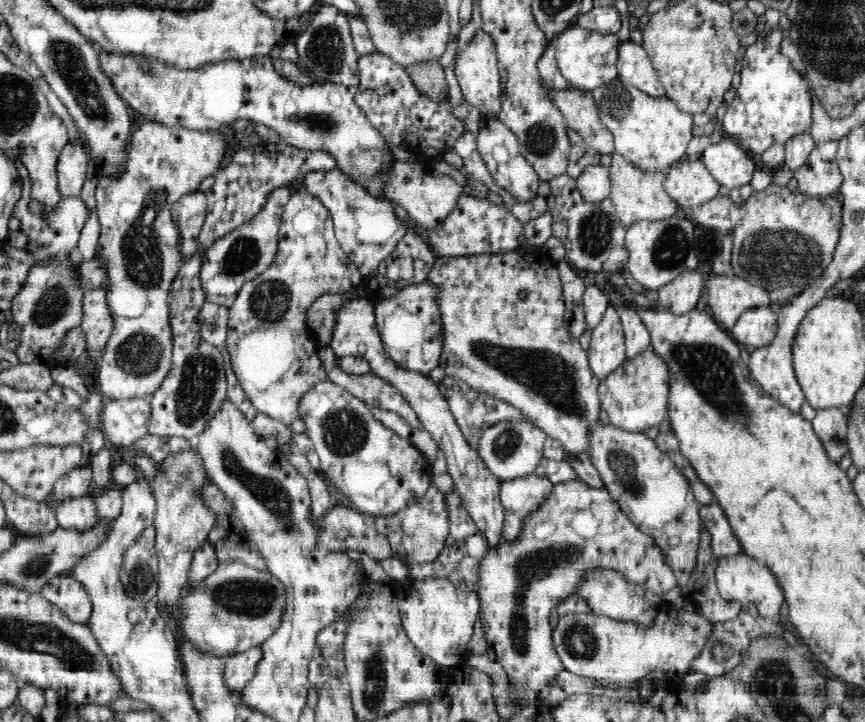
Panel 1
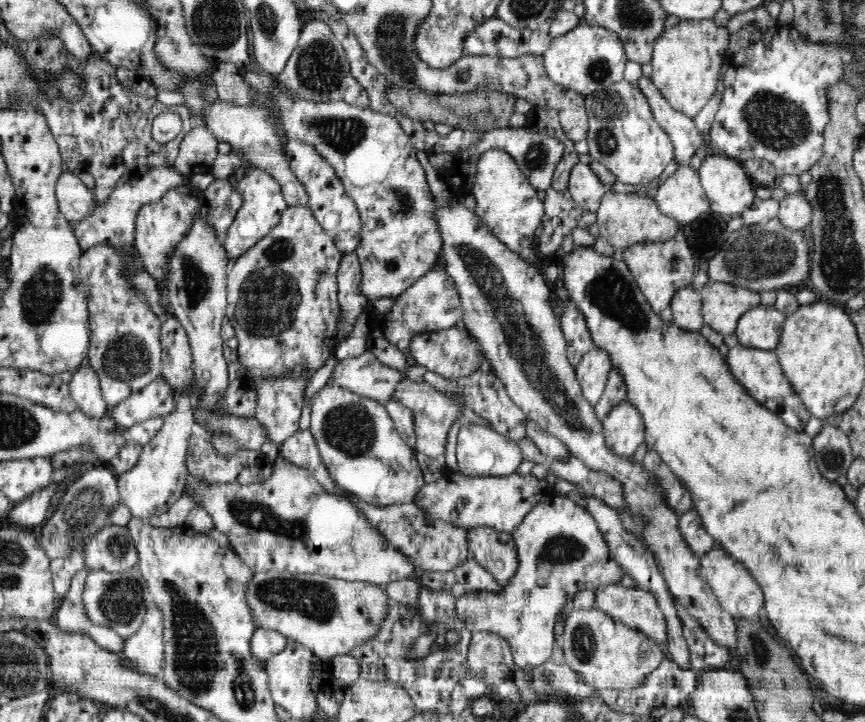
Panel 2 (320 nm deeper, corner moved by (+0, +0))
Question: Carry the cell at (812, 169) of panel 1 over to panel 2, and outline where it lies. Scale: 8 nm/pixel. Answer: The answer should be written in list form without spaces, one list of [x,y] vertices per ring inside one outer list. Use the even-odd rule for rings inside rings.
[[[798,190],[786,195],[779,202],[779,218],[792,230],[811,223],[812,205],[806,191]]]

